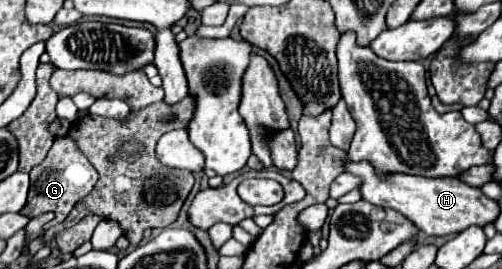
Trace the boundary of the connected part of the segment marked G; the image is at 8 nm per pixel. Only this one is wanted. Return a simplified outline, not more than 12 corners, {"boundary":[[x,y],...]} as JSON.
{"boundary":[[69,134],[31,170],[21,214],[57,226],[93,190],[97,170]]}

